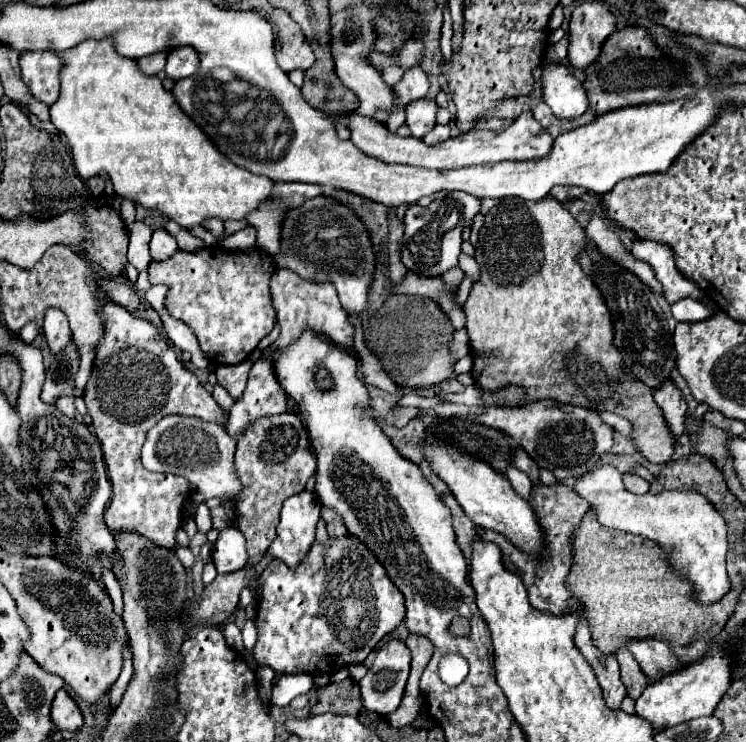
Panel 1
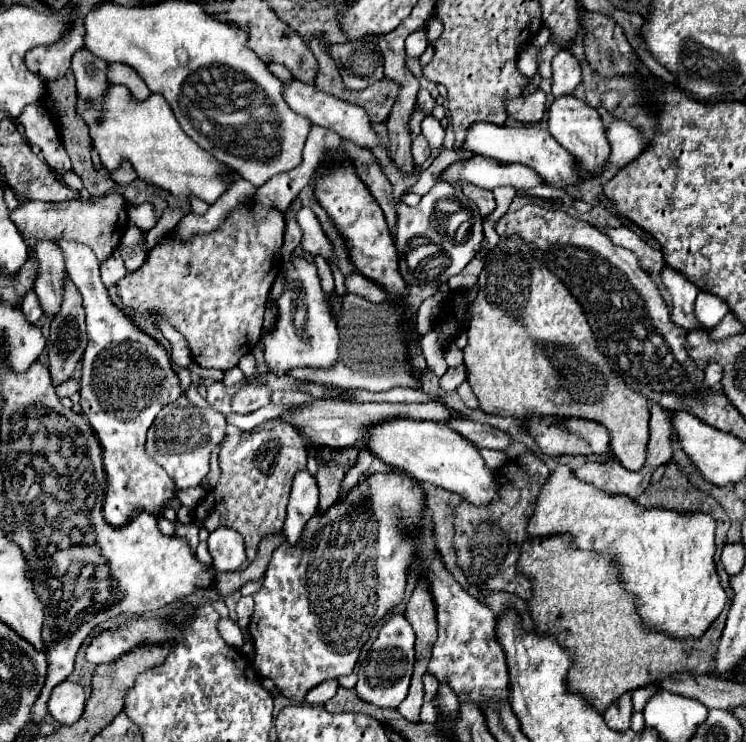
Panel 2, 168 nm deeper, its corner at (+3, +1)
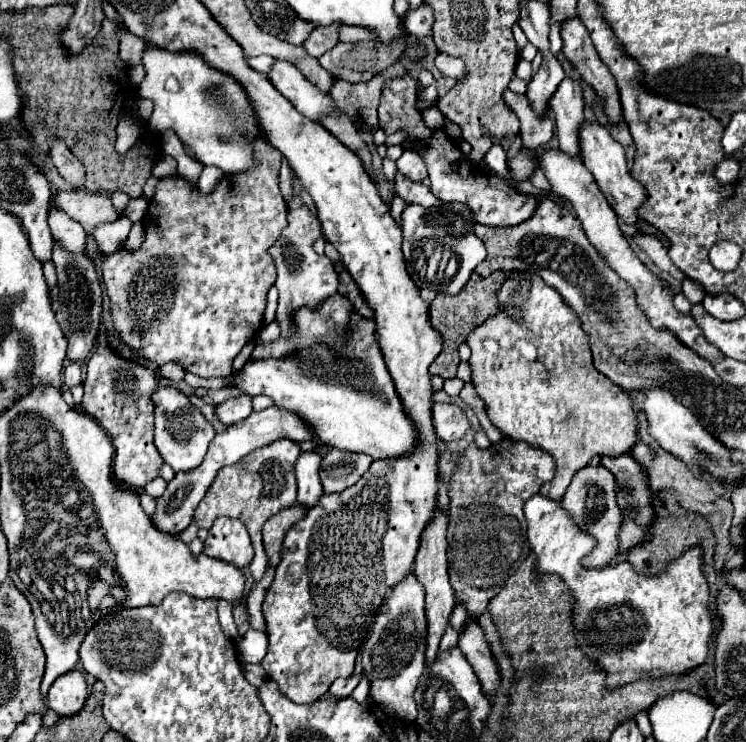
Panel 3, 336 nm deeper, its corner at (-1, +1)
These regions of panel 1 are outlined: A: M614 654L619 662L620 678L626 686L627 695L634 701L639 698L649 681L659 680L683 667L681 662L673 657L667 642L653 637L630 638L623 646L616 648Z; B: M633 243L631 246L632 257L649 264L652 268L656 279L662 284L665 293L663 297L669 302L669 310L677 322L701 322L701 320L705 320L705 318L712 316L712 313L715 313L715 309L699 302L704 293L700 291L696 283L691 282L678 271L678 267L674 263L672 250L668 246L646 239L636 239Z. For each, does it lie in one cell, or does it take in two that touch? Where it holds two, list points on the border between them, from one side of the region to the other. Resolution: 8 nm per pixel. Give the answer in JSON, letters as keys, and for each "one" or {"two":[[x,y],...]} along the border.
{"A":{"two":[[623,645],[637,663],[649,680]]},"B":{"two":[[698,300],[692,297],[681,297],[669,304]]}}

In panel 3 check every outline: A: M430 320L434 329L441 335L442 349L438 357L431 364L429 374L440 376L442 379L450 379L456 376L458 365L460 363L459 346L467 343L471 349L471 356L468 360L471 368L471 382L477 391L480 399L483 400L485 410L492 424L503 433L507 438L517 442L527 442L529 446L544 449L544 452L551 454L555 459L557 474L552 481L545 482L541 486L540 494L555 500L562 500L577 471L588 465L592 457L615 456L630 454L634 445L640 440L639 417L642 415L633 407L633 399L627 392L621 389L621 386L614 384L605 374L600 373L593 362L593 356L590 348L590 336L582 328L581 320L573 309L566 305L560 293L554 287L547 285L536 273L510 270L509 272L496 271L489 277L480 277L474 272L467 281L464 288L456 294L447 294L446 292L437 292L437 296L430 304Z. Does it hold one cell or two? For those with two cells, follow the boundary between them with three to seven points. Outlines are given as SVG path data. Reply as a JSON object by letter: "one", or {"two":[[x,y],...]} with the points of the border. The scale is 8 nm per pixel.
{"A":{"two":[[506,272],[502,282],[495,291],[497,310],[467,336],[466,342]]}}

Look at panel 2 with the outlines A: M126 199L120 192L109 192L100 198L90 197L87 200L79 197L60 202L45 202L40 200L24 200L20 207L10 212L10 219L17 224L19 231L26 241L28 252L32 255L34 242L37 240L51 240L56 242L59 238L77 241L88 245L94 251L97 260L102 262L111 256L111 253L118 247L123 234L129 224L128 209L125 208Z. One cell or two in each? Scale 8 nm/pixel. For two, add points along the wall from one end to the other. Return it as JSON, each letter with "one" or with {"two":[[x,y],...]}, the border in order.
{"A":"one"}

